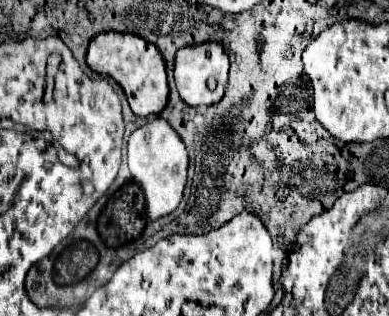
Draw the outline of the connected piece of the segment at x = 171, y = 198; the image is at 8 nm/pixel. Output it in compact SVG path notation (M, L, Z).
M154 119L146 123L144 127L138 127L130 135L128 167L130 167L132 177L136 179L136 183L140 183L144 191L150 221L156 221L172 213L180 205L184 185L186 185L186 173L188 173L188 153L180 135L164 119Z

